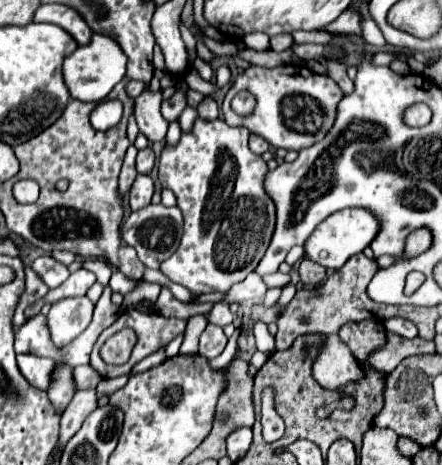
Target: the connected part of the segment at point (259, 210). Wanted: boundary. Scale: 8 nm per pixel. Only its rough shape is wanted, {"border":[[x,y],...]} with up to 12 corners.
{"border":[[195,119],[159,157],[185,233],[161,271],[229,291],[275,231],[245,127]]}

